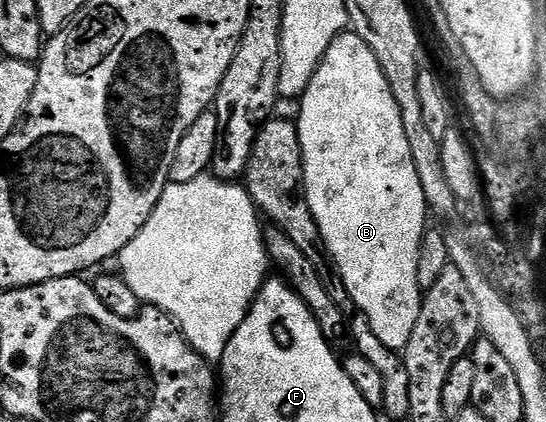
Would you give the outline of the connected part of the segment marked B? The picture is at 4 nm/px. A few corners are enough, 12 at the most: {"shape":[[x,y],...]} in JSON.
{"shape":[[346,30],[295,116],[346,297],[400,353],[427,209],[399,102]]}

